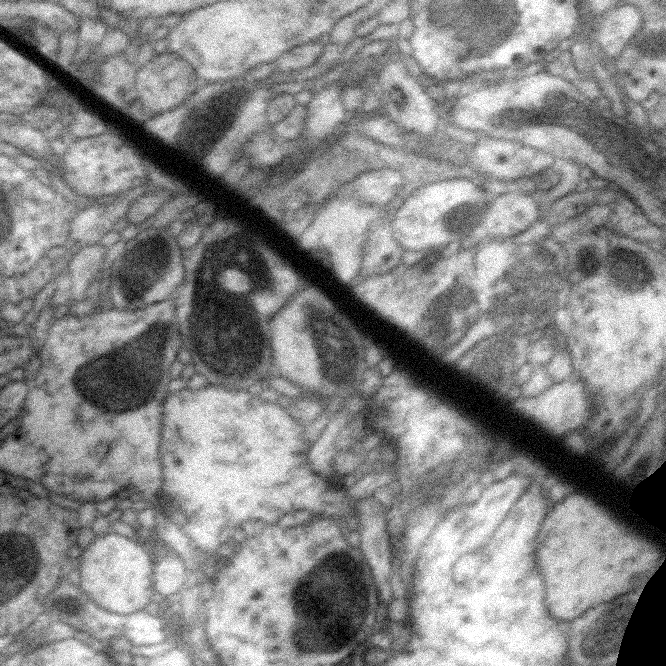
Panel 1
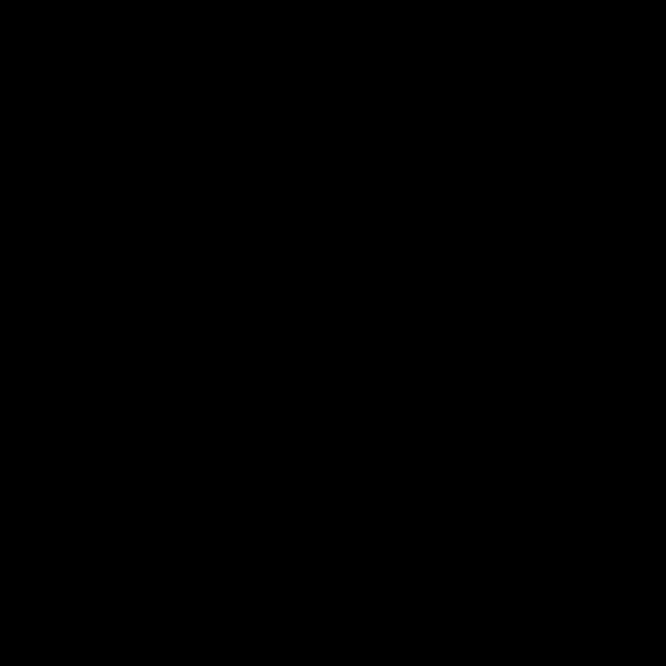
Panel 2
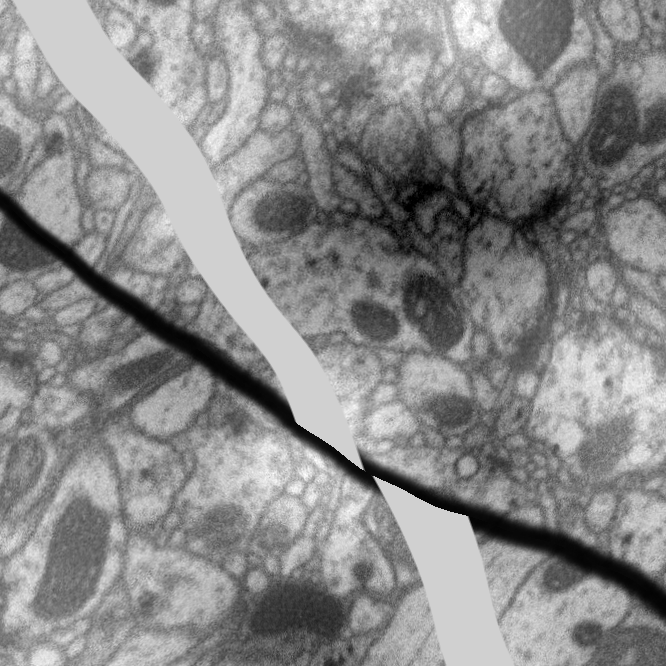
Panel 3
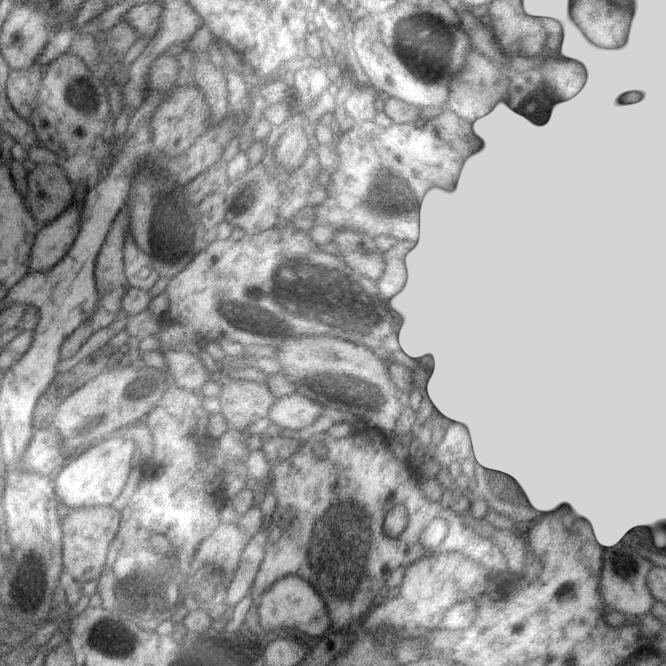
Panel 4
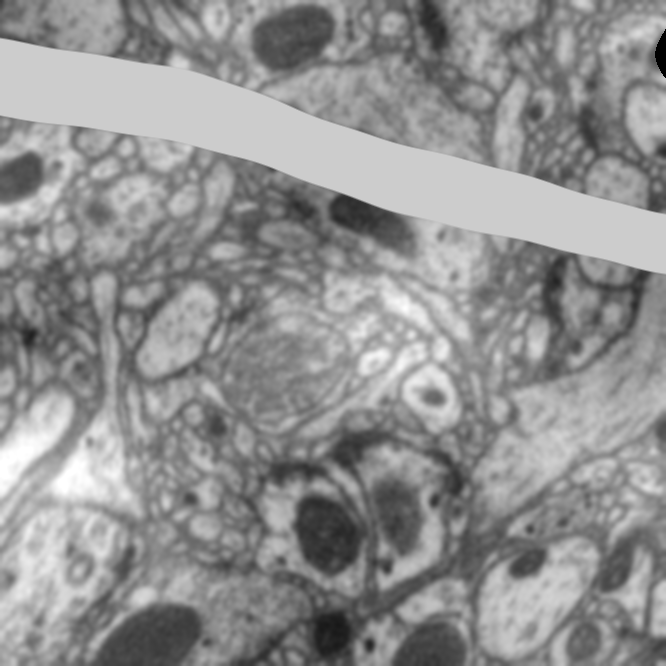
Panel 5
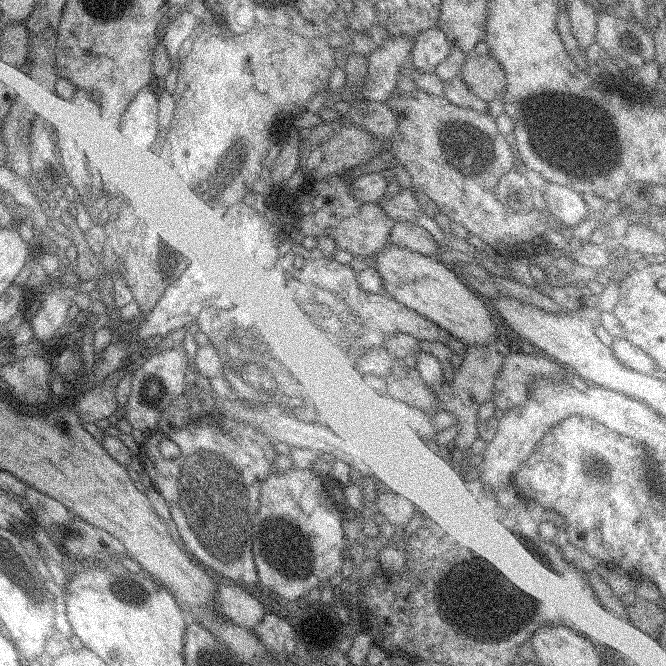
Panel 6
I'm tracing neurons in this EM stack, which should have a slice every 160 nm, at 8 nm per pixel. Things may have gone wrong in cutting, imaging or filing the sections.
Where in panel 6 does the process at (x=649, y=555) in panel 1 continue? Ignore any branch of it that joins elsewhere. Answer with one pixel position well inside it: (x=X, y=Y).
(x=138, y=629)

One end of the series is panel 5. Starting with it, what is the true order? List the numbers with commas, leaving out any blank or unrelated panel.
5, 6, 3, 4, 1

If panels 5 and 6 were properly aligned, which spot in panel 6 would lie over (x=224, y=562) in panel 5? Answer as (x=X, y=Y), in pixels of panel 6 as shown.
(x=399, y=547)

